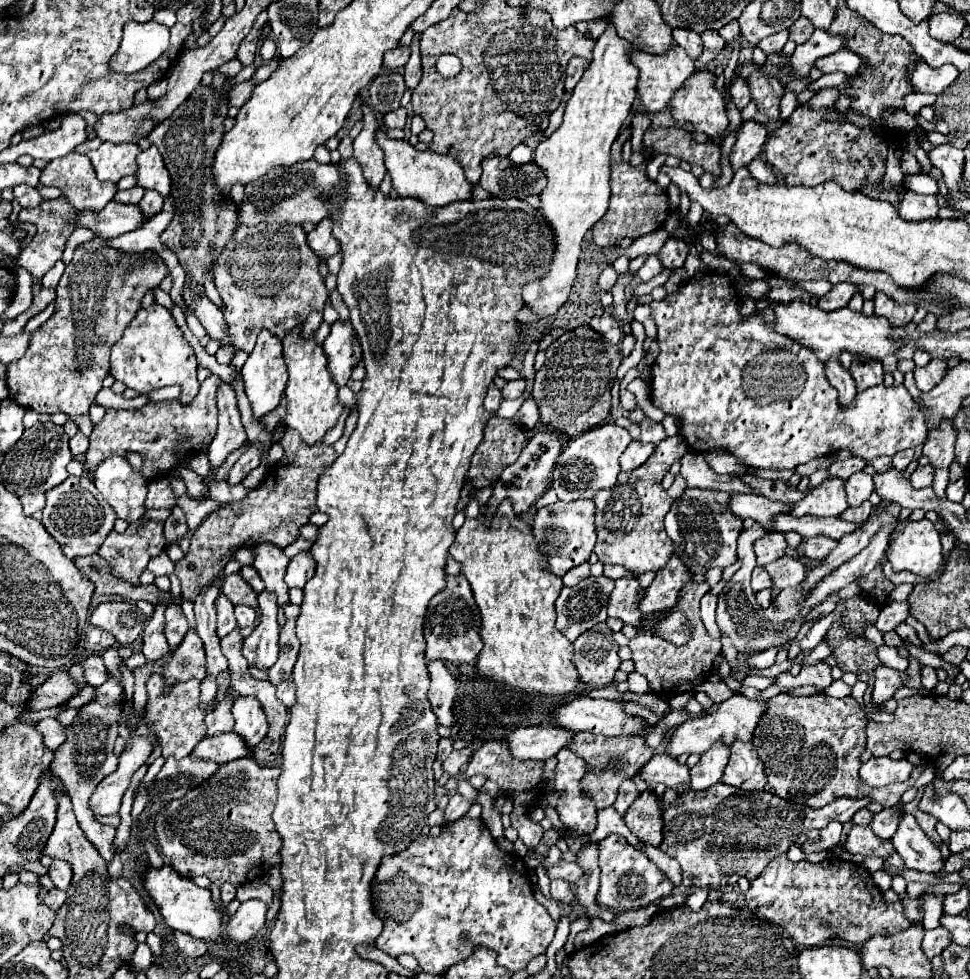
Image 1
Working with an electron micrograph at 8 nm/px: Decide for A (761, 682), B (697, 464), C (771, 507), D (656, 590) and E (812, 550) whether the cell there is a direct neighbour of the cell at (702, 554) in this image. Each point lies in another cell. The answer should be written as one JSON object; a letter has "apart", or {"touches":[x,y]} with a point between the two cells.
{"A":"apart","B":{"touches":[709,489]},"C":{"touches":[731,509]},"D":{"touches":[683,563]},"E":"apart"}

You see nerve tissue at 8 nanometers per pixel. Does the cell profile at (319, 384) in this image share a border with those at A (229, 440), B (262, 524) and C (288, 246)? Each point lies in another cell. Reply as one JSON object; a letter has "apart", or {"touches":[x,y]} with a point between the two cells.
{"A":"apart","B":{"touches":[301,437]},"C":{"touches":[290,330]}}

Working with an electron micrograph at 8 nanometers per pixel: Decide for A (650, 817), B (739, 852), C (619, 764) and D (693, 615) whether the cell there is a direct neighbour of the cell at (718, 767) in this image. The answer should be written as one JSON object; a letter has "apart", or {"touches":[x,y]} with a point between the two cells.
{"A":"apart","B":{"touches":[705,788]},"C":"apart","D":"apart"}

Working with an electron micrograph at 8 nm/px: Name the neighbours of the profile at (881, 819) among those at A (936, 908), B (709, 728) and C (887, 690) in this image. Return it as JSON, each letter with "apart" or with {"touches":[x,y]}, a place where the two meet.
{"A":"apart","B":"apart","C":"apart"}

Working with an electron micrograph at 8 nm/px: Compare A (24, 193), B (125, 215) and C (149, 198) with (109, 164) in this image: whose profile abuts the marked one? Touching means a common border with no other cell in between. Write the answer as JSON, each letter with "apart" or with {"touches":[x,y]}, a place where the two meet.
{"A":"apart","B":"apart","C":"apart"}

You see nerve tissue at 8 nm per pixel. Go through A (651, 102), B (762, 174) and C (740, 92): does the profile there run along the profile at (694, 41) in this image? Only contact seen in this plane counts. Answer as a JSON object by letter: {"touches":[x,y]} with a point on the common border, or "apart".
{"A":{"touches":[685,52]},"B":"apart","C":"apart"}

